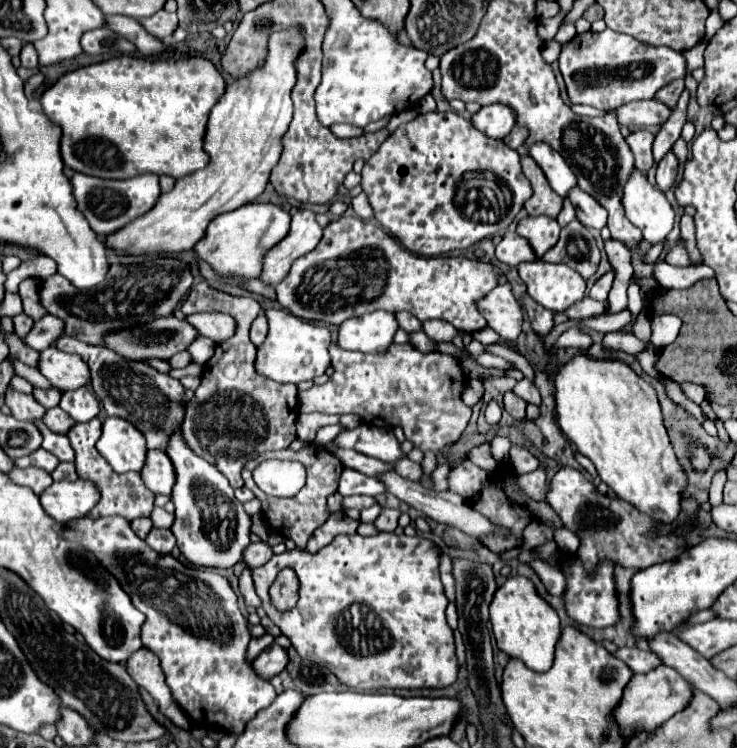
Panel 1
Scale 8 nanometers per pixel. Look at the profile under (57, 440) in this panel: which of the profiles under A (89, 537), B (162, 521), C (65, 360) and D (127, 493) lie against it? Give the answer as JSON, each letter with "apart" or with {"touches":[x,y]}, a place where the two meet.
{"A":"apart","B":"apart","C":"apart","D":{"touches":[71,447]}}

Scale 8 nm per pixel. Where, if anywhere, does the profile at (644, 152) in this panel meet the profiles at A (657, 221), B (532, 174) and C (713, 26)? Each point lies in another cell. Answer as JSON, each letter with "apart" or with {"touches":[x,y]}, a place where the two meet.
{"A":{"touches":[640,169]},"B":"apart","C":"apart"}

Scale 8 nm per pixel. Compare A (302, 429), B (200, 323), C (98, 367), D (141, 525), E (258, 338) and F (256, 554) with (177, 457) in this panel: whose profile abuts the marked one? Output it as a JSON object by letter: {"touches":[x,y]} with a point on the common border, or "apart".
{"A":"apart","B":"apart","C":{"touches":[170,435]},"D":"apart","E":"apart","F":{"touches":[243,550]}}

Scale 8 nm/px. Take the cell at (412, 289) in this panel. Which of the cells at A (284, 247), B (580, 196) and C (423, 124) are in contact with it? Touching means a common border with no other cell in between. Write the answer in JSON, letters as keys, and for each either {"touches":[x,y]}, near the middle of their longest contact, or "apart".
{"A":{"touches":[301,256]},"B":"apart","C":{"touches":[403,246]}}

